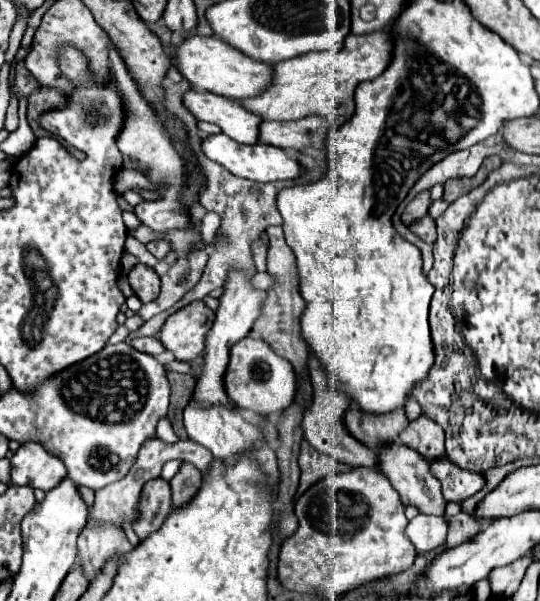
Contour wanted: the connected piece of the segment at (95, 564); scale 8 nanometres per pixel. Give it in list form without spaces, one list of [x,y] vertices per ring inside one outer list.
[[[88,517],[88,523],[78,537],[78,559],[88,581],[98,575],[106,559],[110,559],[114,553],[124,557],[130,549],[132,545],[120,525],[94,521],[92,517]]]

